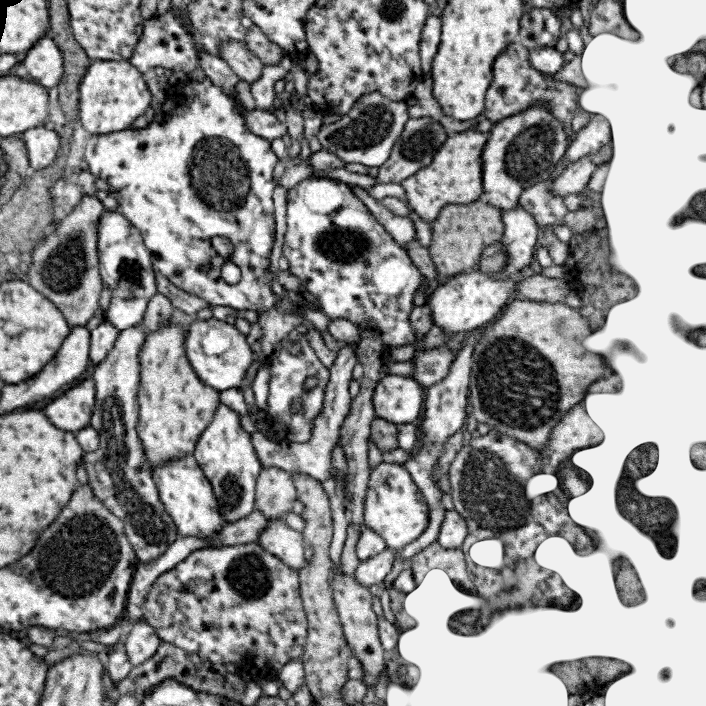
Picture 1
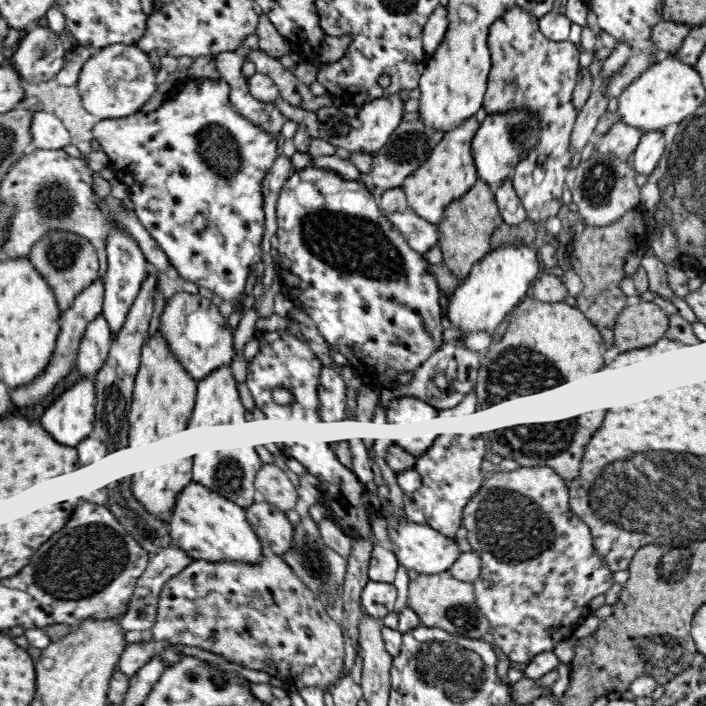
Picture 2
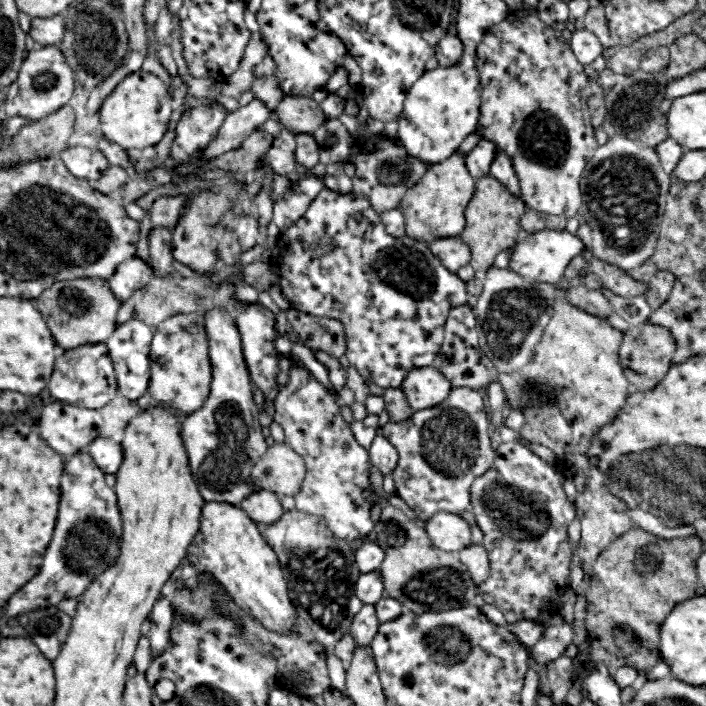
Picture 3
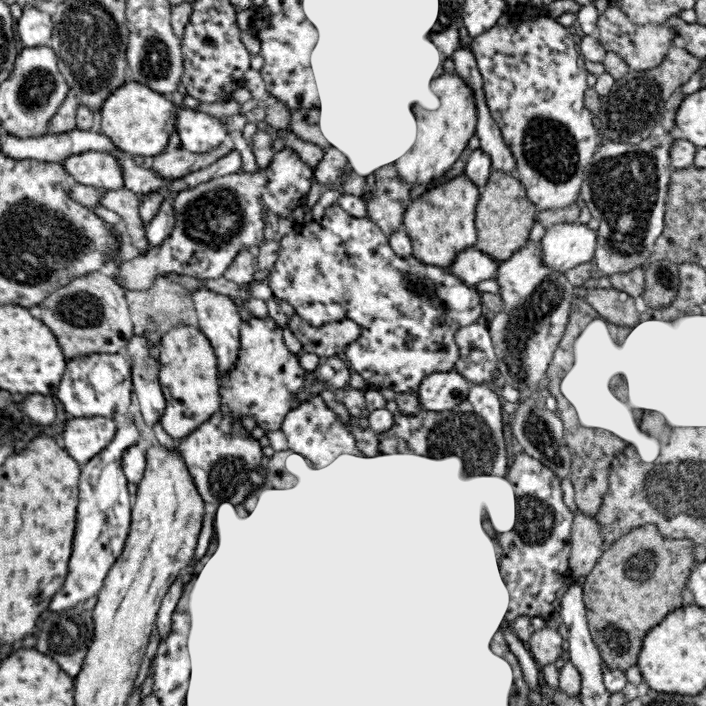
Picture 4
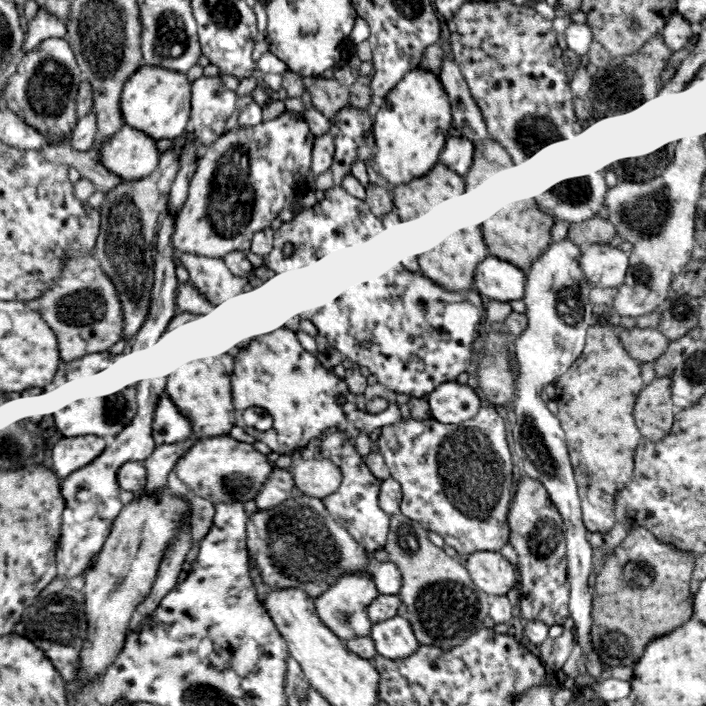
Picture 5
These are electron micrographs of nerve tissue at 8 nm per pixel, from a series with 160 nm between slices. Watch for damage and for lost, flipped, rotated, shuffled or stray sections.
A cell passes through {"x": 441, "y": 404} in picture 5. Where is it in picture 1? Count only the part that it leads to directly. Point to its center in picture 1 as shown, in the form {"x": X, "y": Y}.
{"x": 396, "y": 399}

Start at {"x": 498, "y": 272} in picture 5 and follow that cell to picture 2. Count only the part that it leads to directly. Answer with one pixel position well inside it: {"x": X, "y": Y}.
{"x": 420, "y": 236}

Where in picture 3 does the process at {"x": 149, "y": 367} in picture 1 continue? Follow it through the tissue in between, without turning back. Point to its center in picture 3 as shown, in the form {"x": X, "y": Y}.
{"x": 160, "y": 507}

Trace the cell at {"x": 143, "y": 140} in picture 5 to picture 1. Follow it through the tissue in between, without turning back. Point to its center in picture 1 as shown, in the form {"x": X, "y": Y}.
{"x": 41, "y": 144}

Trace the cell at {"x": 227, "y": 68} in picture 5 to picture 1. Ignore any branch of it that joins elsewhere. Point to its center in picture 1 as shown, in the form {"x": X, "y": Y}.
{"x": 215, "y": 16}

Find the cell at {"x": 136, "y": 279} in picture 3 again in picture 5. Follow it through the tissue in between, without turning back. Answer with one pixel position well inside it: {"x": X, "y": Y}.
{"x": 243, "y": 182}

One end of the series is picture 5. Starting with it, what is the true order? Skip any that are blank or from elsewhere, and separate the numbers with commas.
5, 4, 3, 2, 1

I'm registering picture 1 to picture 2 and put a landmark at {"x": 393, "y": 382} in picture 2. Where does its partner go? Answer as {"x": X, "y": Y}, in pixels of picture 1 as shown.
{"x": 393, "y": 365}

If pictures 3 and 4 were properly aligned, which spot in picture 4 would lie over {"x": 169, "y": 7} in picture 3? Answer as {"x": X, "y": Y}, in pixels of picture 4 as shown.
{"x": 165, "y": 14}

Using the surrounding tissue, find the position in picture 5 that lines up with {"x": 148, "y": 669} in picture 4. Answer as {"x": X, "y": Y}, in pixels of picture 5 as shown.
{"x": 134, "y": 659}

